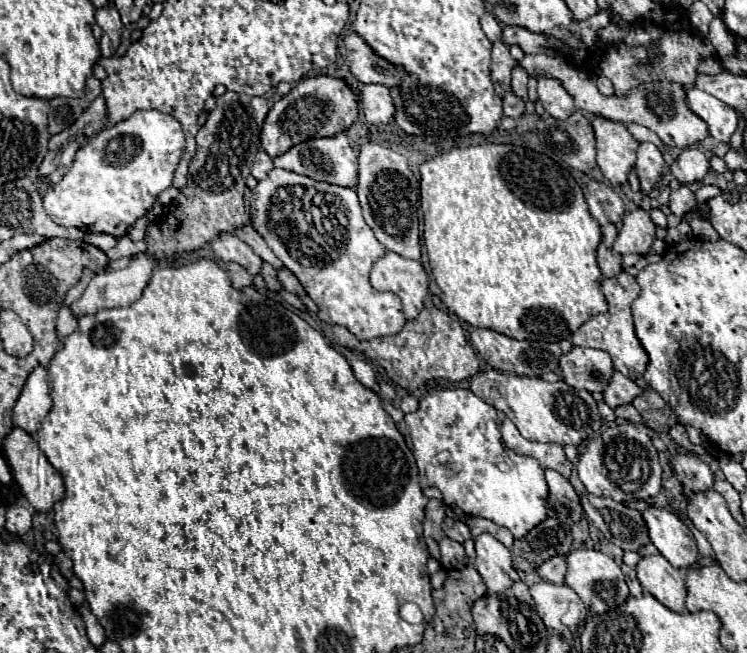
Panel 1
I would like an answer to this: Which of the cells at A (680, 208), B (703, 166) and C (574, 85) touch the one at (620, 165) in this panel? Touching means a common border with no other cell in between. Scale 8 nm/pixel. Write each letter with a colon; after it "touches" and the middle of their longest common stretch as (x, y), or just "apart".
A: apart
B: apart
C: touches (608, 119)

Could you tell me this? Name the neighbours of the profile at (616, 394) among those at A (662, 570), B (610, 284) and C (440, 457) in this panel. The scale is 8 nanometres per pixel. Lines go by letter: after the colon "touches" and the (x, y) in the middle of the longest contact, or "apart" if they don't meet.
A: apart
B: touches (624, 375)
C: apart

